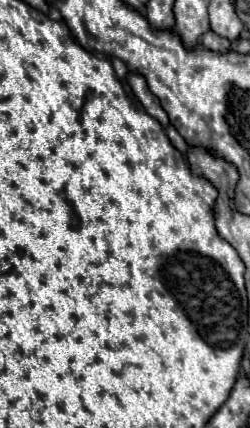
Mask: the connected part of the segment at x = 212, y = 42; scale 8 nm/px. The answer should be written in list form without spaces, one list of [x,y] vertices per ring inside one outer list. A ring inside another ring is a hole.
[[[211,30],[201,38],[201,44],[203,44],[203,48],[213,50],[213,52],[219,52],[219,54],[225,54],[225,52],[231,50],[231,42],[227,38],[221,38],[221,36],[213,34]]]

